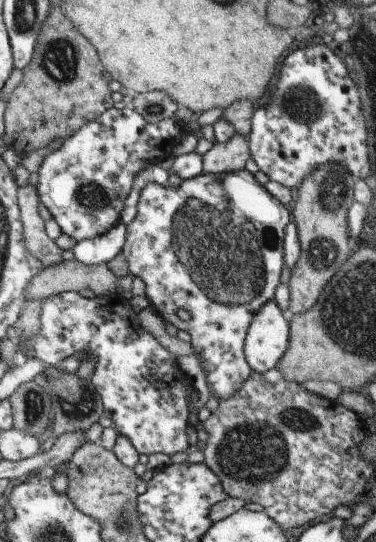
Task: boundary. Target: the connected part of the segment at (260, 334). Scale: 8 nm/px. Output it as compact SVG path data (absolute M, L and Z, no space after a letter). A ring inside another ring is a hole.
M268 300L254 312L246 328L244 353L256 374L274 369L288 344L289 321L274 300Z

